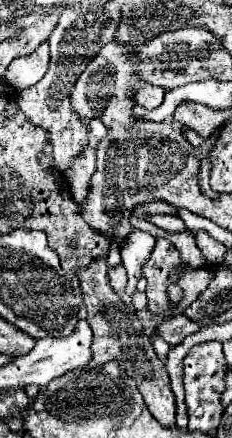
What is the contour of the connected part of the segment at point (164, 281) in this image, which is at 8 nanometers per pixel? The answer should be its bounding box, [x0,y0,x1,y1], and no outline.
[142,239,184,317]

